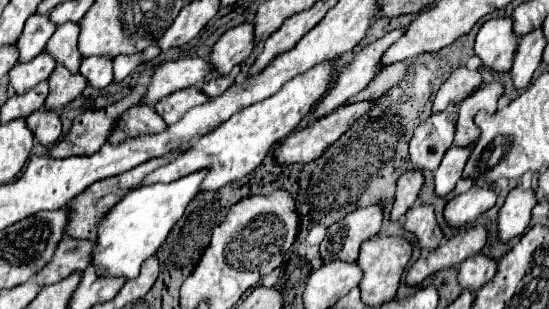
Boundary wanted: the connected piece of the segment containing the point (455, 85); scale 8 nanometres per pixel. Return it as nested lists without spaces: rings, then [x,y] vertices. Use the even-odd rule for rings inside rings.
[[[465,66],[457,68],[451,72],[451,76],[443,82],[443,86],[439,88],[435,102],[433,102],[433,112],[439,112],[441,108],[445,108],[445,104],[449,104],[449,100],[459,100],[473,94],[479,86],[481,86],[481,72],[477,70],[469,70]]]

